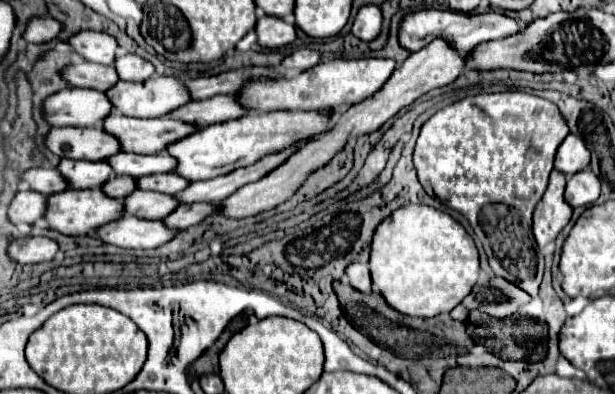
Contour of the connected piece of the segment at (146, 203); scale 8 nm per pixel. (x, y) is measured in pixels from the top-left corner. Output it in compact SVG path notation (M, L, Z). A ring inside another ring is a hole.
M139 191L131 193L123 201L123 213L135 215L141 219L149 221L159 221L161 217L167 217L179 203L173 197L165 197L161 193L149 193L149 191Z

